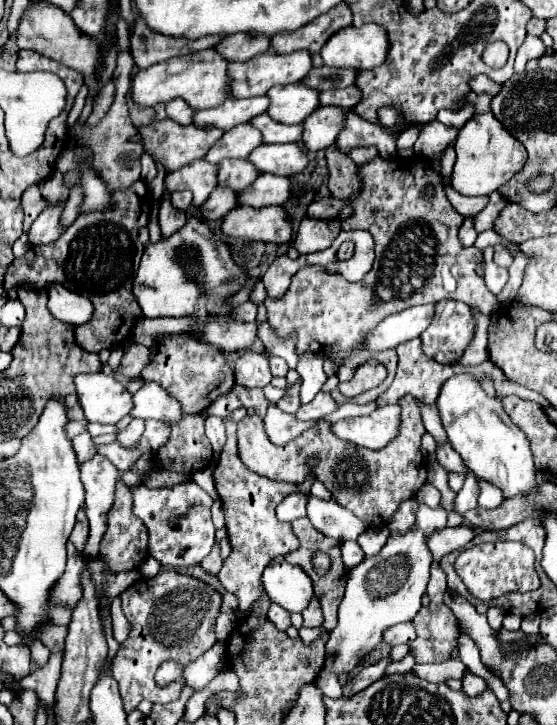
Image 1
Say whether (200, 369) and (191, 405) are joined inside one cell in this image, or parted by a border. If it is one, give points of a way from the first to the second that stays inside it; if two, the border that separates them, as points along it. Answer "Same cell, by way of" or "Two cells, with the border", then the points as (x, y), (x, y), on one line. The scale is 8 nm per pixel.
Same cell, by way of (209, 377)

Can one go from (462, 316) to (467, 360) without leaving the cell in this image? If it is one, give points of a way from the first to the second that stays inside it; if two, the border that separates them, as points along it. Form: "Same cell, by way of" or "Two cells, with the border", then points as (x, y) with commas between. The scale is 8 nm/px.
Two cells, with the border (457, 365), (475, 334), (475, 320), (473, 319), (471, 307)

